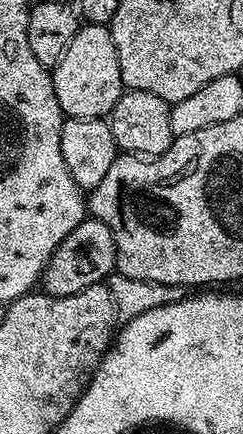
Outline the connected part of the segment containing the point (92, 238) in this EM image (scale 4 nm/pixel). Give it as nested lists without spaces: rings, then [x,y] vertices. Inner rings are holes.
[[[86,219],[55,247],[51,259],[41,272],[40,288],[52,297],[75,295],[92,285],[100,285],[114,272],[117,264],[117,244],[111,235],[111,227],[102,221]]]

